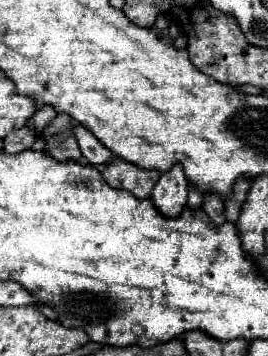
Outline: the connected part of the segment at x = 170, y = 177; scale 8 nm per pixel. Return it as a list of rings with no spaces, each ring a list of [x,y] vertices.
[[[173,164],[171,170],[161,174],[151,192],[151,200],[155,200],[155,206],[167,212],[167,216],[175,216],[175,212],[187,204],[187,176],[181,164]]]

